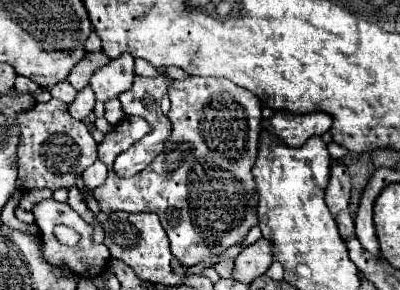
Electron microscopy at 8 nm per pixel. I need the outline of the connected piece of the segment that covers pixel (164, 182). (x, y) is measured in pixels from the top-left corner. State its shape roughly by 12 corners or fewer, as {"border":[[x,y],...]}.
{"border":[[226,78],[170,84],[172,136],[134,178],[126,116],[98,144],[106,214],[158,214],[188,268],[258,224],[262,102]]}

